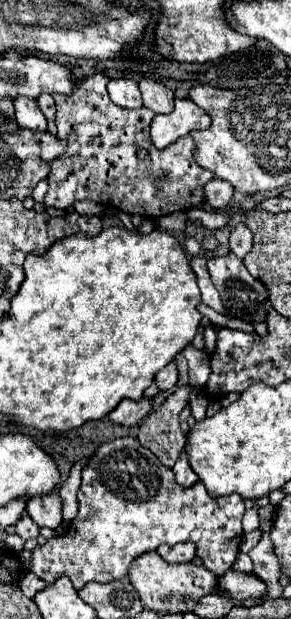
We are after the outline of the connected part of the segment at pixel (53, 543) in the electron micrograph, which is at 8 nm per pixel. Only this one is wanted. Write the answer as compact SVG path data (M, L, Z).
M130 436L114 438L96 448L82 470L78 504L78 516L62 538L48 540L34 550L30 570L46 584L68 576L74 588L80 590L90 580L108 582L126 578L128 564L136 556L156 550L160 544L194 542L202 564L218 576L232 568L240 552L244 498L236 494L210 498L200 482L192 488L180 488L174 472L162 466L146 446Z

